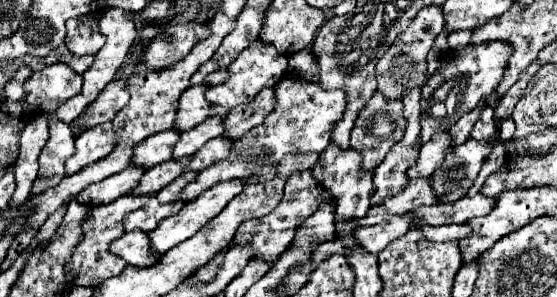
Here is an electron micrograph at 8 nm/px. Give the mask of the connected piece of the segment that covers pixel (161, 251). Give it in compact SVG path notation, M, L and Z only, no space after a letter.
M230 180L230 182L216 184L214 188L206 190L198 200L192 200L190 204L186 204L178 214L174 214L174 216L162 220L162 222L158 224L158 228L150 232L150 244L152 244L152 250L150 250L150 252L152 252L152 256L160 258L160 256L164 256L170 248L174 248L174 244L180 244L180 242L188 240L190 236L194 236L194 232L198 232L198 228L202 228L202 224L206 224L206 222L210 222L214 216L218 216L218 214L226 208L226 204L228 204L236 194L240 194L242 190L244 190L244 186L242 186L240 180Z

